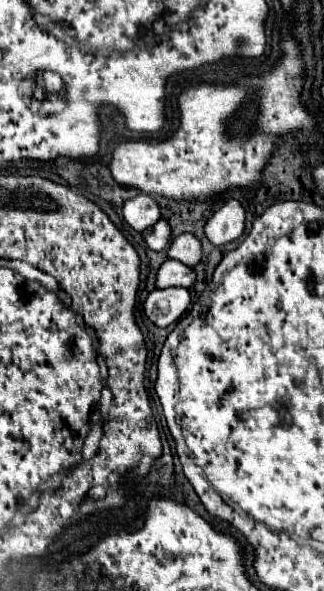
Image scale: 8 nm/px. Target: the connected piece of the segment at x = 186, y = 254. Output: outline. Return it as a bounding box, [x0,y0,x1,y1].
[168,232,202,266]

